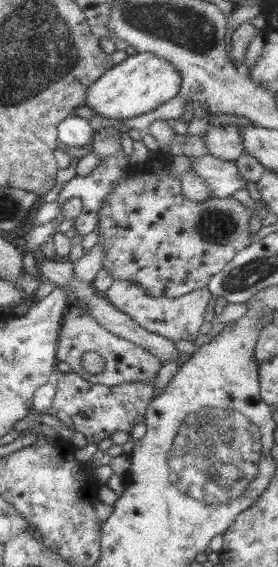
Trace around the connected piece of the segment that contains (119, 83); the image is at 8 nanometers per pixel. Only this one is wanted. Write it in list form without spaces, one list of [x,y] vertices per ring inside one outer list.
[[[138,52],[128,55],[120,63],[112,64],[110,69],[92,82],[90,87],[86,88],[84,106],[90,108],[94,115],[103,118],[117,121],[131,119],[146,114],[170,98],[174,98],[179,91],[180,83],[181,76],[170,62],[150,52]]]

